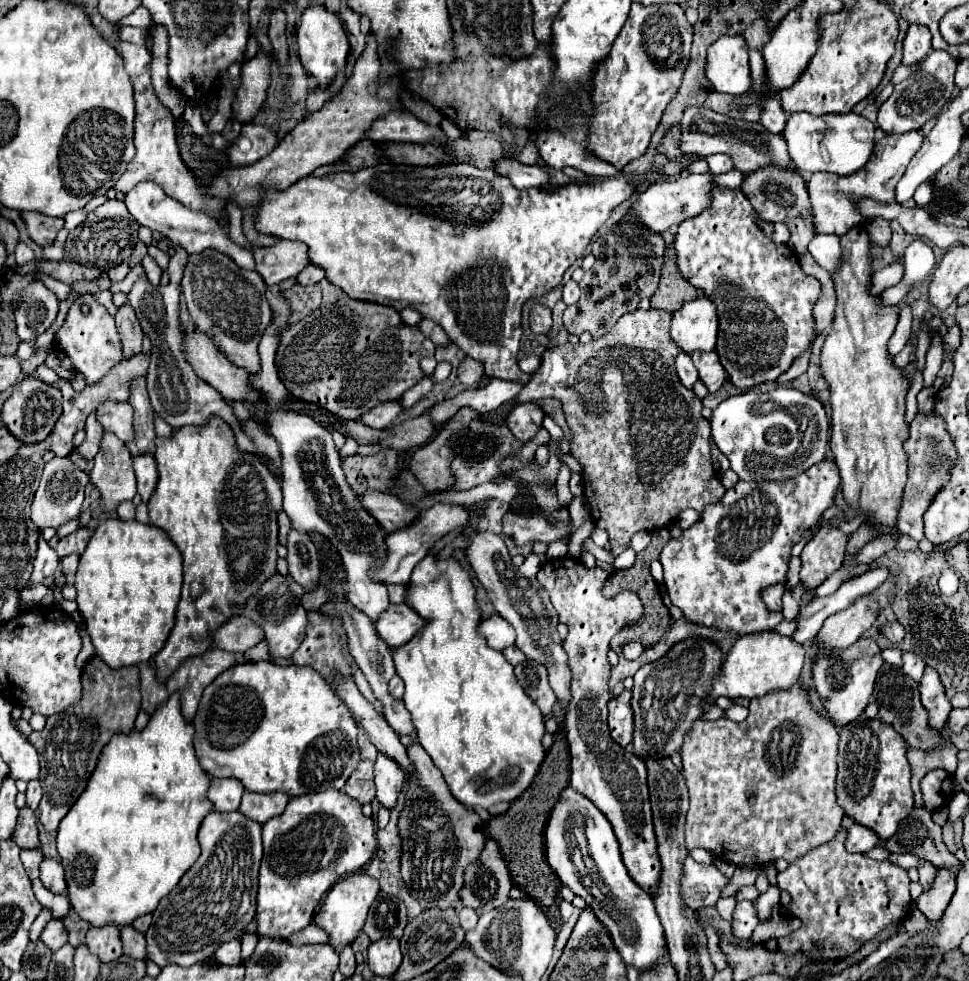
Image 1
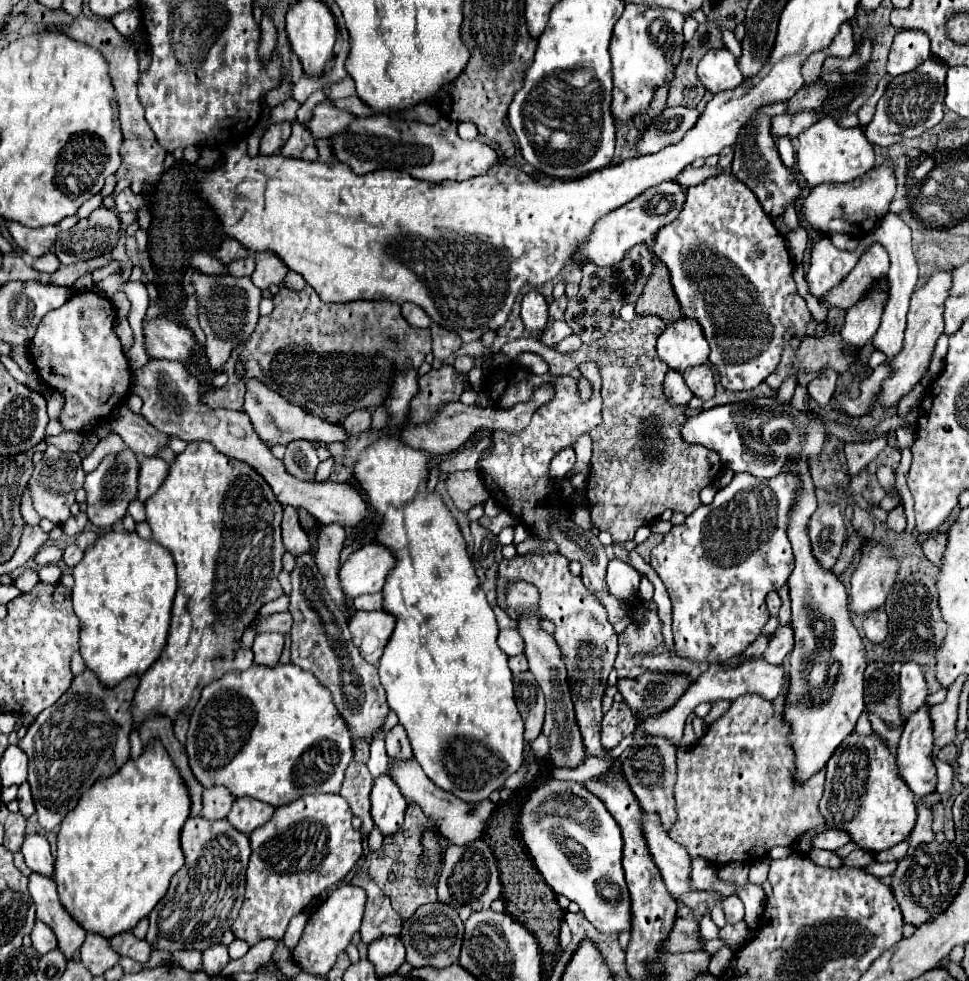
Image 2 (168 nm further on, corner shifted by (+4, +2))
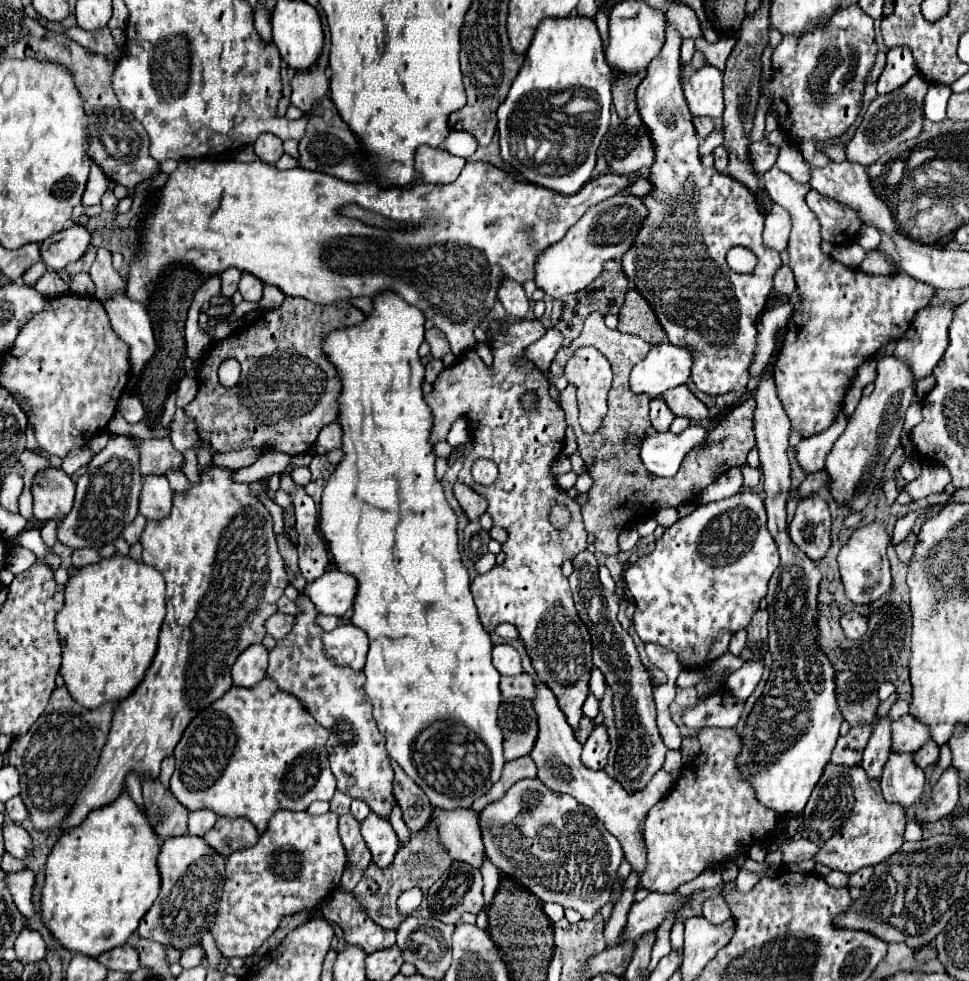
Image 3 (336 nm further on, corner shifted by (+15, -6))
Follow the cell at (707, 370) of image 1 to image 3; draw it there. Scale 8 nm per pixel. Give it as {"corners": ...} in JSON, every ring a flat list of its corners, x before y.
{"corners":[[687,386,665,392,663,400,675,416,683,416,689,420,705,420,709,416,707,406,701,400,697,400]]}

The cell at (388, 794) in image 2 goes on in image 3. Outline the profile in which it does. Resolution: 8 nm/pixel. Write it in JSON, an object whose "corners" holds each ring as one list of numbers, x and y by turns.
{"corners":[[371,812,361,824,361,834,373,856,373,862,379,868,389,868,399,850,399,840,389,820,377,820,377,816]]}

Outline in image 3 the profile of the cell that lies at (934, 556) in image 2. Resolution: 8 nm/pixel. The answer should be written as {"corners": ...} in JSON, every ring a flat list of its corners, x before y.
{"corners":[[909,534,905,540,901,540,901,542,895,546,897,556,899,556,903,562,909,562,909,560,911,560,913,548,915,548,915,534]]}

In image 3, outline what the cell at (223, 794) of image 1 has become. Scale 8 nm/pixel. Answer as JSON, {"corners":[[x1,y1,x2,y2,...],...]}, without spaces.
{"corners":[[209,810,189,812,187,832,189,832,191,836,203,836,209,828,213,828,215,822,217,822,217,814,215,814,215,812,209,812]]}

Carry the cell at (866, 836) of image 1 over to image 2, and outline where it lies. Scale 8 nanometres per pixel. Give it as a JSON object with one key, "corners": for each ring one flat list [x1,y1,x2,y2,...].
{"corners":[[824,830,814,838,814,848,824,848,824,850,838,850,850,842,850,834,844,830]]}

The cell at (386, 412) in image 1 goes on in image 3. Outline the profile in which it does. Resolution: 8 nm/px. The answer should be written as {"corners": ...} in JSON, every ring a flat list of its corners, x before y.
{"corners":[[331,422,331,424,321,428,321,432,315,440,313,452,321,456,321,454,325,454,329,450,335,450,335,448,341,448,341,426,337,422]]}

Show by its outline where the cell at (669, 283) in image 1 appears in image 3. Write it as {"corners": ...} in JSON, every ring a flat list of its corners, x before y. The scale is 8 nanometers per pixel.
{"corners":[[635,288,629,290,625,296,625,304,619,312,617,330,625,334,635,334,653,346,665,342,665,334,661,332,661,326,653,316,653,308,645,304,645,298]]}

